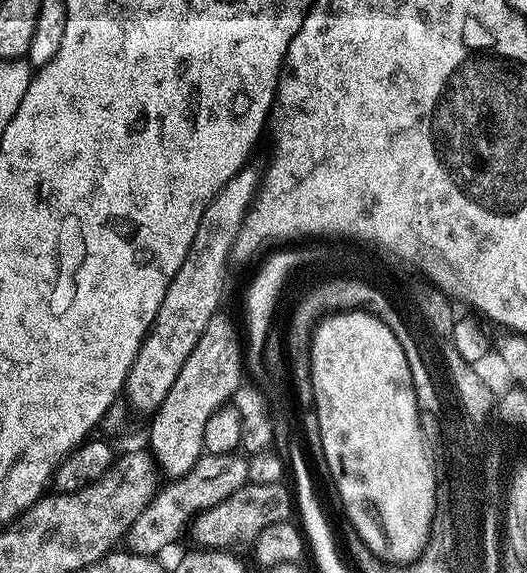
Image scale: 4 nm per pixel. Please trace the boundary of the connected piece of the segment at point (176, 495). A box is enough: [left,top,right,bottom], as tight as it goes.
[126,452,248,557]

